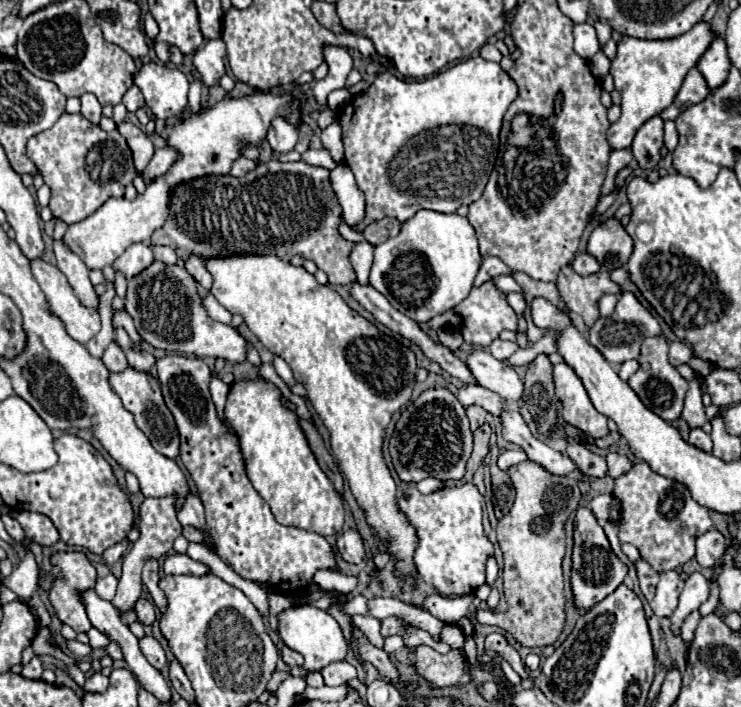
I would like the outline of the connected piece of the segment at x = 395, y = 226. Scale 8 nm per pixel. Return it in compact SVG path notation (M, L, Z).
M382 218L382 220L376 220L372 222L364 232L364 240L370 242L372 246L378 246L382 242L386 242L388 238L396 236L400 232L400 222L396 218Z

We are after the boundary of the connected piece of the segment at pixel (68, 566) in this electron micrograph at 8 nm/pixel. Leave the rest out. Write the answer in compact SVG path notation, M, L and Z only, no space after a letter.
M56 552L50 556L52 562L52 570L50 576L54 578L52 588L48 592L48 598L54 614L68 626L74 628L74 632L88 632L92 628L88 616L86 616L86 608L80 600L80 592L86 592L90 588L94 588L96 584L96 568L92 566L92 562L88 560L88 556L84 552Z

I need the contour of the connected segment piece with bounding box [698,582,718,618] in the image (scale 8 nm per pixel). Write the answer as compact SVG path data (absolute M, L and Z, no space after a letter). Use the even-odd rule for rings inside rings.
M712 582L712 586L710 586L710 598L708 598L700 608L698 608L700 616L704 618L704 616L712 614L712 612L714 612L714 608L716 608L716 604L718 604L718 584L716 584L716 582Z

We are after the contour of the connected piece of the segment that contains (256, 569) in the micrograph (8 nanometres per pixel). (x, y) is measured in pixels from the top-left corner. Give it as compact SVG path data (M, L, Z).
M164 356L156 362L158 366L158 380L162 386L162 394L166 400L166 406L170 408L178 432L180 432L180 458L182 464L186 466L186 470L190 472L194 484L196 484L196 492L202 500L204 506L204 514L206 514L206 532L194 528L194 526L184 526L182 528L182 536L188 542L198 542L198 544L206 544L206 536L212 538L212 552L218 554L238 576L250 580L250 582L268 582L272 588L290 594L294 598L302 598L306 594L306 590L314 584L314 574L318 570L332 570L338 572L336 566L336 558L334 558L334 550L328 544L328 540L316 532L308 532L308 530L300 530L300 528L288 528L282 526L274 520L270 506L266 504L266 500L254 490L252 482L246 476L244 470L244 460L242 460L242 452L240 452L240 442L238 436L232 434L228 430L228 426L218 418L216 406L212 402L210 390L208 390L208 382L210 382L210 368L206 366L204 360L200 358L190 358L190 356Z

